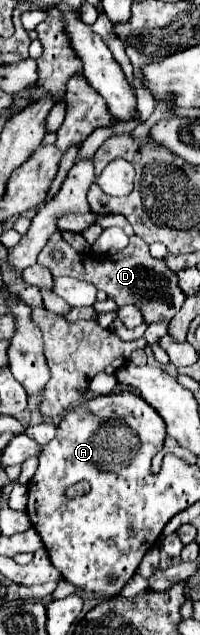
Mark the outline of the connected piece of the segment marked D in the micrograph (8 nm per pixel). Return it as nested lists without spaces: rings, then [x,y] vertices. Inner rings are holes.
[[[56,231],[48,239],[48,243],[42,249],[42,253],[38,255],[38,263],[44,265],[44,267],[48,267],[54,277],[68,275],[68,277],[92,283],[96,289],[102,289],[108,297],[112,297],[118,307],[122,307],[122,305],[136,305],[136,307],[140,307],[142,313],[144,313],[144,319],[148,323],[172,319],[176,315],[176,275],[170,269],[162,267],[162,265],[154,265],[154,257],[150,255],[148,245],[138,235],[132,235],[128,247],[122,249],[120,253],[116,253],[114,257],[102,257],[100,261],[96,261],[88,253],[74,251],[62,239],[60,231]],[[54,251],[60,251],[64,257],[60,261],[56,261],[52,257]],[[150,283],[154,283],[154,285],[160,287],[160,291],[158,291],[158,295],[154,299],[150,299]]]

